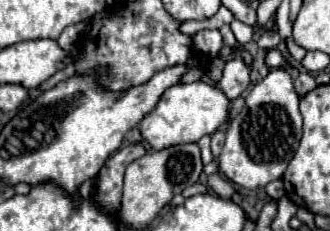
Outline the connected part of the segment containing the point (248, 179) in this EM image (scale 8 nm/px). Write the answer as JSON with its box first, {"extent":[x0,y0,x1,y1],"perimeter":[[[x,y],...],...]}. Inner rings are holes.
{"extent":[218,68,302,190],"perimeter":[[[284,68],[270,70],[268,76],[250,90],[244,108],[226,130],[226,142],[218,158],[220,172],[234,184],[248,190],[282,178],[302,136],[302,116],[298,102],[300,98],[292,86],[290,74]]]}

